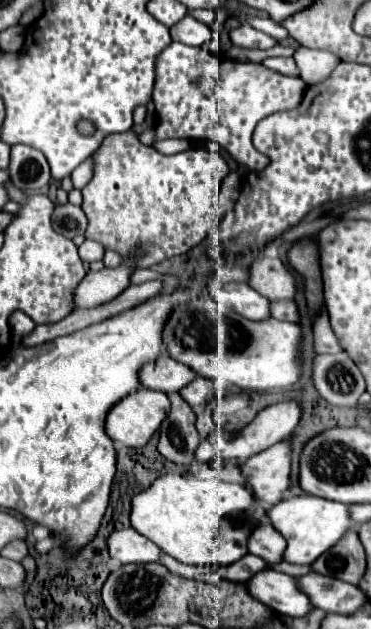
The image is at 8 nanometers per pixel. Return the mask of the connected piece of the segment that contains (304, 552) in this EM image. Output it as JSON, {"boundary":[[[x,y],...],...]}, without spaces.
{"boundary":[[[299,495],[277,503],[273,509],[269,509],[269,519],[277,527],[277,531],[281,531],[281,535],[287,539],[285,561],[299,565],[303,563],[311,565],[325,551],[335,547],[347,531],[355,529],[349,507],[345,503],[337,503],[313,495]]]}

